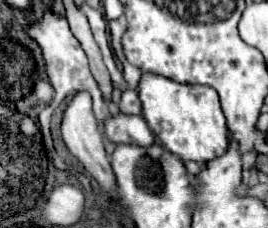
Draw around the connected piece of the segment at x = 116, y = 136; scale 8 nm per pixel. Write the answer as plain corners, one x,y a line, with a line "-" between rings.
122,114
108,116
104,120
104,134
114,144
138,144
138,146
150,146
154,144
154,136
142,116

